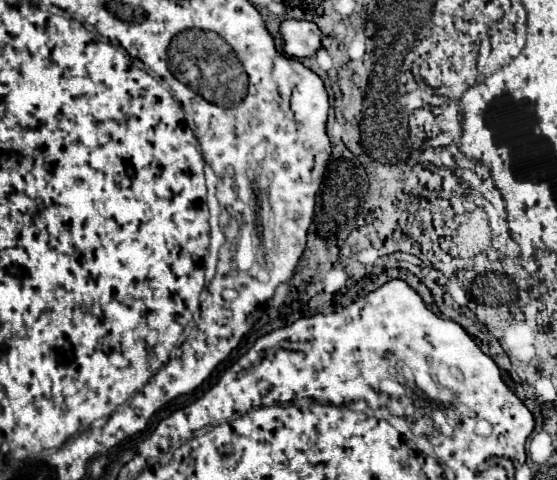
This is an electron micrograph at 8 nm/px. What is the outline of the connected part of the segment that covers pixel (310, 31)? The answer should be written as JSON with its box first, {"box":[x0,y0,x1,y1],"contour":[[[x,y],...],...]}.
{"box":[280,20,320,58],"contour":[[[284,20],[280,24],[282,50],[286,56],[306,58],[318,52],[320,48],[320,30],[314,22],[306,20]]]}

